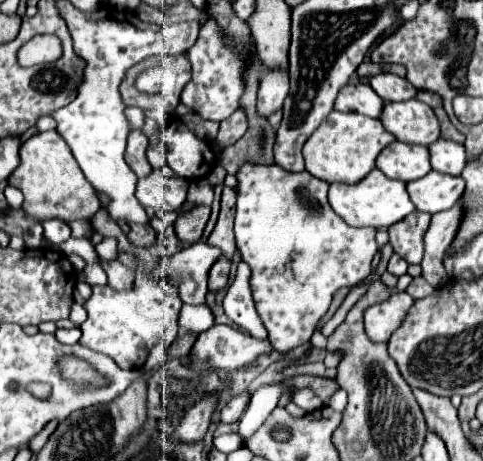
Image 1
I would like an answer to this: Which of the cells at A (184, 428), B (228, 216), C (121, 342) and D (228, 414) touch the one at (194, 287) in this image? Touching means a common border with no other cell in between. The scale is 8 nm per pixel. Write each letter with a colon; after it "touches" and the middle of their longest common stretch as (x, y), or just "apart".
A: apart
B: touches (215, 246)
C: touches (169, 284)
D: apart

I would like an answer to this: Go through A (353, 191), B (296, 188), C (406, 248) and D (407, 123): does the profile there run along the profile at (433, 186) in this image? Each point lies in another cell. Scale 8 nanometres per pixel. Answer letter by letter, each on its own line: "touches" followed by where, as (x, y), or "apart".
A: touches (410, 197)
B: apart
C: touches (424, 211)
D: apart

